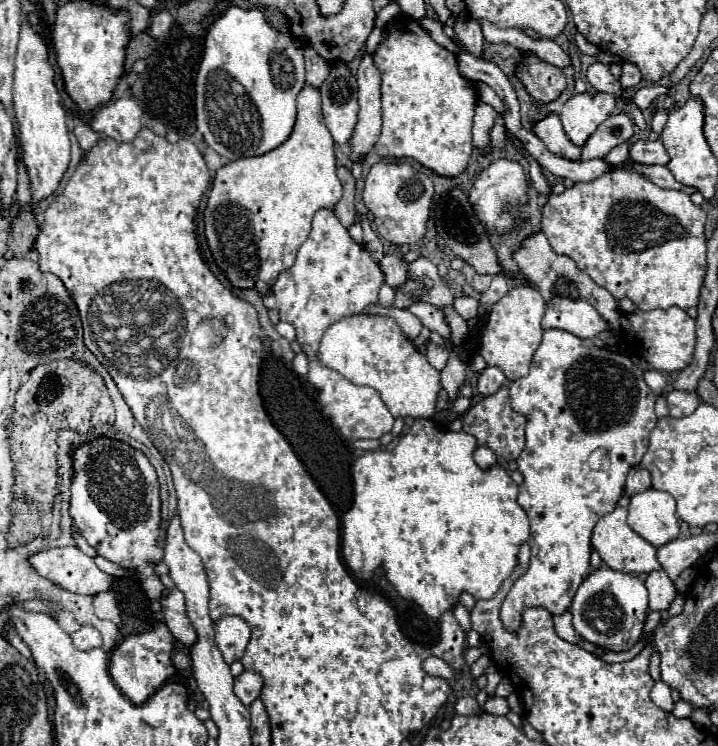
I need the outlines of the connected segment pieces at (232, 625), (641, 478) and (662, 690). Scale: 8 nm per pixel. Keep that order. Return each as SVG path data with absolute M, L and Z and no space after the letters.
M222 617L214 623L216 645L228 665L240 661L250 641L250 627L240 617Z
M634 467L628 477L626 477L626 487L624 487L624 493L626 495L636 495L636 493L642 493L650 487L650 473L642 467Z
M658 681L658 683L654 685L650 697L652 697L652 701L654 701L660 709L664 709L664 711L672 711L672 709L674 709L674 701L672 701L672 697L670 697L670 687L668 687L664 681Z

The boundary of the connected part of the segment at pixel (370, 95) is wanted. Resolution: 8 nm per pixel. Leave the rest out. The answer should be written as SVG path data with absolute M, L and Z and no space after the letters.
M366 53L358 67L358 125L354 129L354 135L350 139L352 143L352 161L358 161L364 153L368 153L378 137L382 127L382 111L380 111L380 71L374 65L374 59L370 53Z

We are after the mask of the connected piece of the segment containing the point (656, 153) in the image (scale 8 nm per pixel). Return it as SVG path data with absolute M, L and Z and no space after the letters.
M636 141L630 147L630 159L636 163L646 163L646 165L666 165L668 153L662 141Z

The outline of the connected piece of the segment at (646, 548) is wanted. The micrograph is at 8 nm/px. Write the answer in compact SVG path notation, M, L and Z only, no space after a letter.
M616 507L612 513L604 515L596 523L594 535L592 535L592 547L600 553L600 557L606 565L612 565L612 569L628 569L628 573L640 575L640 573L652 573L662 567L656 559L656 547L650 545L646 539L642 539L636 531L632 531L628 527L624 507Z

